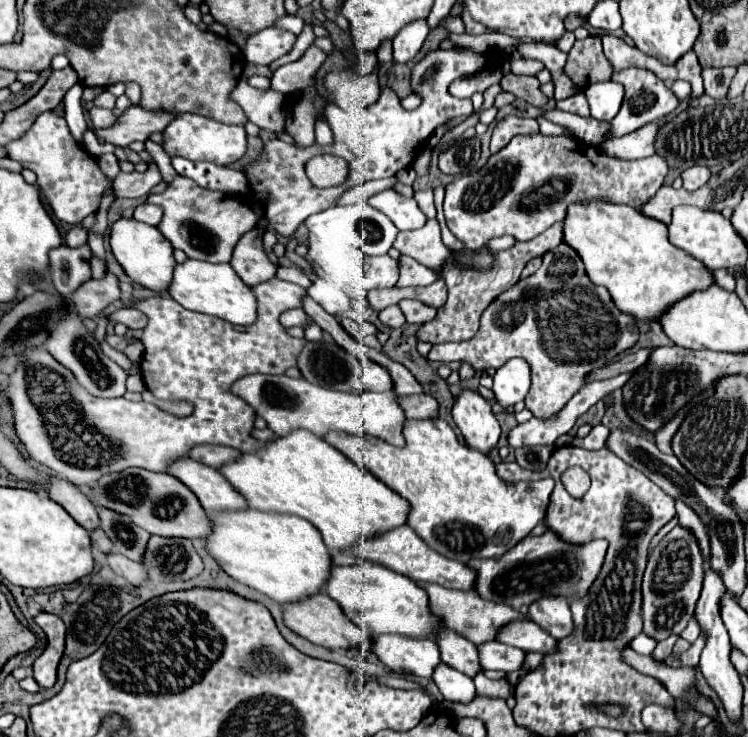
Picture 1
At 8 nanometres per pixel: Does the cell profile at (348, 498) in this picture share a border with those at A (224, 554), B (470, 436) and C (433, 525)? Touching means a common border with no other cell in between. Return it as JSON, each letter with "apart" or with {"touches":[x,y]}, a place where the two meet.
{"A":{"touches":[299,517]},"B":"apart","C":{"touches":[373,475]}}

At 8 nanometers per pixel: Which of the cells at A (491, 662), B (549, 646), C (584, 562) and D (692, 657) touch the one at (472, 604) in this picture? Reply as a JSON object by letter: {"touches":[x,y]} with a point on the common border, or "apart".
{"A":{"touches":[486,642]},"B":{"touches":[509,624]},"C":{"touches":[499,603]},"D":"apart"}

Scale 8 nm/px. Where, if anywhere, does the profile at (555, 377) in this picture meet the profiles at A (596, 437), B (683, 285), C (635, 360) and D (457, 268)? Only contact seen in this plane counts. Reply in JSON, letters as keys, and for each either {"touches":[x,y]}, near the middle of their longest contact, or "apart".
{"A":"apart","B":{"touches":[596,284]},"C":{"touches":[597,368]},"D":{"touches":[480,318]}}

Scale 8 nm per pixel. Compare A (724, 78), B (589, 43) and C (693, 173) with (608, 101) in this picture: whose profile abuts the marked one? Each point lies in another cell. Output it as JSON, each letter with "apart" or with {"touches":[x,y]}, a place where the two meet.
{"A":"apart","B":{"touches":[597,82]},"C":"apart"}

